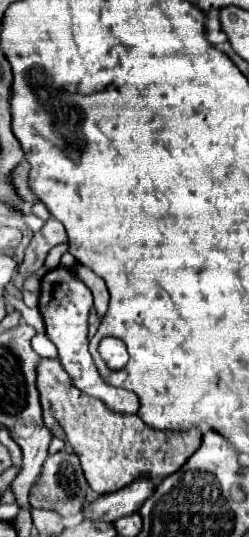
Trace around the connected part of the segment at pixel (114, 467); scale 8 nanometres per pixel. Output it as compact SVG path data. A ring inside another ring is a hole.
M39 359L37 389L41 395L47 427L51 429L51 421L59 423L63 439L71 445L73 453L81 461L85 479L99 495L123 489L137 477L145 475L159 481L159 477L167 477L181 469L181 465L201 445L201 429L189 429L185 433L157 433L155 429L149 429L149 425L145 425L145 421L141 421L137 415L113 413L99 399L75 389L57 359Z

